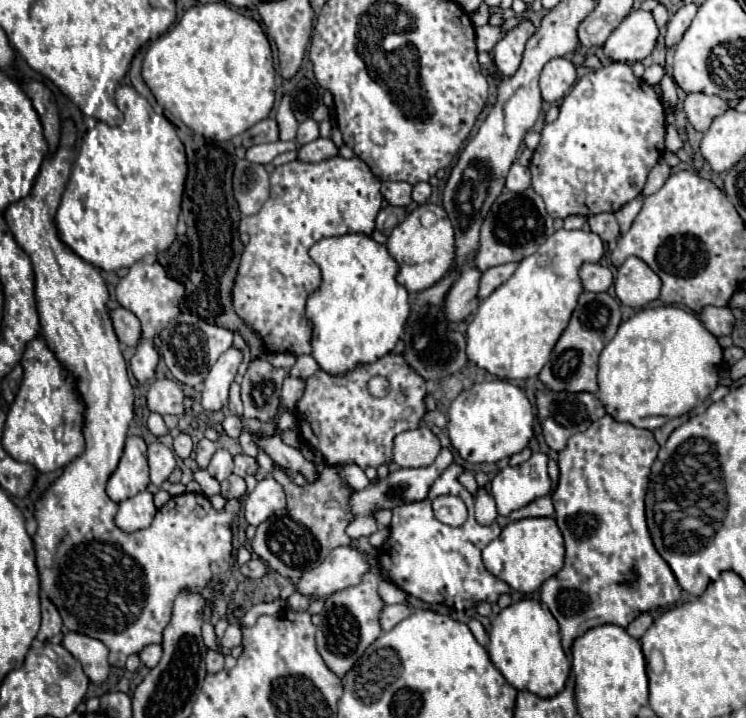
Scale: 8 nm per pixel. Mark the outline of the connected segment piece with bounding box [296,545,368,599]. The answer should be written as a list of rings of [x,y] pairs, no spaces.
[[[338,547],[318,567],[306,571],[296,581],[296,591],[306,597],[324,599],[340,589],[358,585],[366,571],[368,563],[364,555],[358,551],[358,547]]]

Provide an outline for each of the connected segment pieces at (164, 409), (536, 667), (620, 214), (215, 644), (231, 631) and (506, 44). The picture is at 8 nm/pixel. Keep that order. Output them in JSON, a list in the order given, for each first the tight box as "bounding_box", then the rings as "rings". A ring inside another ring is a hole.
[{"bounding_box":[148,379,184,415],"rings":[[[156,379],[148,391],[148,409],[160,415],[184,413],[184,389],[174,379]]]},{"bounding_box":[488,599,570,697],"rings":[[[520,599],[496,615],[490,629],[488,655],[514,689],[530,691],[540,697],[560,693],[570,675],[570,661],[560,643],[560,627],[552,613],[536,599]]]},{"bounding_box":[616,195,644,235],"rings":[[[638,195],[634,201],[626,203],[622,209],[616,211],[616,219],[618,219],[618,223],[620,223],[620,235],[624,235],[626,229],[630,229],[634,217],[636,217],[636,215],[640,213],[640,209],[642,209],[642,201],[644,201],[644,197]]]},{"bounding_box":[202,621,220,651],"rings":[[[205,621],[202,625],[202,636],[208,649],[220,651],[220,644],[216,638],[214,626],[208,621]]]},{"bounding_box":[220,623,242,649],"rings":[[[230,623],[230,625],[228,625],[228,629],[226,629],[226,633],[224,633],[224,637],[220,639],[222,647],[232,649],[232,647],[240,645],[240,641],[242,641],[242,631],[240,631],[240,625],[238,625],[238,623]]]},{"bounding_box":[492,20,536,77],"rings":[[[527,20],[527,23],[520,23],[520,31],[510,31],[510,33],[506,33],[506,37],[502,41],[496,43],[492,57],[494,57],[494,65],[500,75],[510,77],[518,71],[526,41],[535,31],[536,27]]]}]

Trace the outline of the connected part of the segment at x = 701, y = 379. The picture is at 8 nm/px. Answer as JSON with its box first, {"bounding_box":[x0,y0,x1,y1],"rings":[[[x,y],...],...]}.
{"bounding_box":[598,305,722,431],"rings":[[[674,305],[644,309],[630,317],[628,321],[624,321],[618,327],[614,339],[602,349],[598,363],[600,385],[598,399],[606,405],[606,413],[616,421],[634,424],[641,419],[640,428],[653,431],[667,423],[669,421],[667,417],[670,419],[680,417],[706,401],[706,397],[718,387],[720,363],[722,363],[720,343],[694,313]]]}

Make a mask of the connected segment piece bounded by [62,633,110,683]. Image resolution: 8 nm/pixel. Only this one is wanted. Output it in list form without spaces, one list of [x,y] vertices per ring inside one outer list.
[[[66,633],[62,645],[78,659],[82,661],[82,667],[86,669],[86,675],[92,683],[102,683],[110,673],[108,663],[108,649],[102,645],[102,641],[96,641],[92,637],[80,635],[80,633]]]

